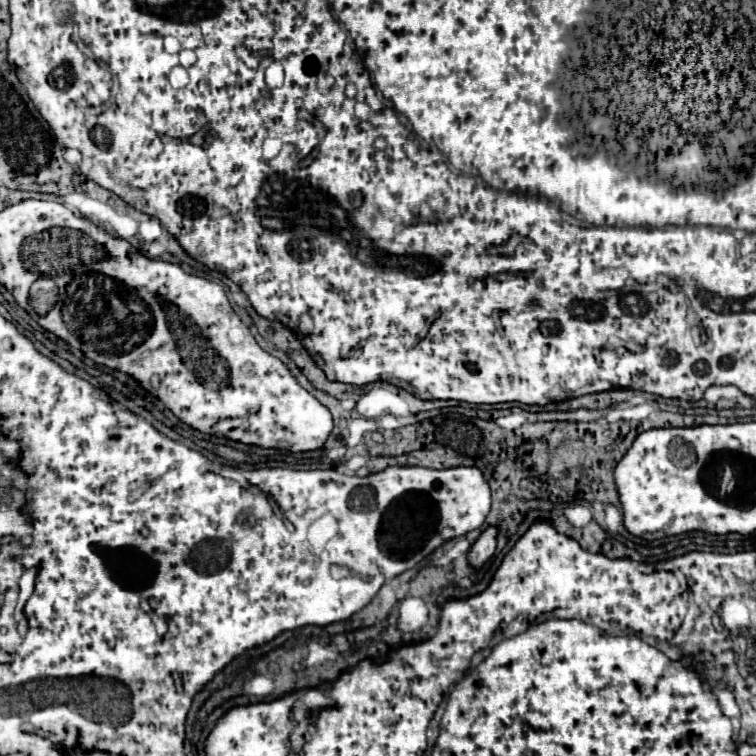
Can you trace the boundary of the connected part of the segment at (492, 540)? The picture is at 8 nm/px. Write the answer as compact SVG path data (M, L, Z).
M488 528L474 542L472 550L468 552L468 560L470 560L470 564L474 568L480 568L494 554L494 550L496 550L496 534L498 534L496 528Z

